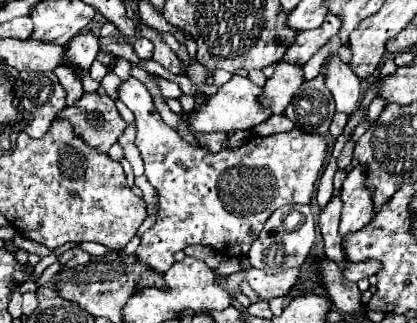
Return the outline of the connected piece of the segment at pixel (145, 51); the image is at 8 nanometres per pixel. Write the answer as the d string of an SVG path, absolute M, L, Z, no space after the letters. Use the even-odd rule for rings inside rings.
M137 36L135 42L133 42L133 50L135 50L135 54L137 54L139 58L143 58L143 60L151 58L151 48L153 48L153 44L151 44L149 40L143 40L143 36Z

